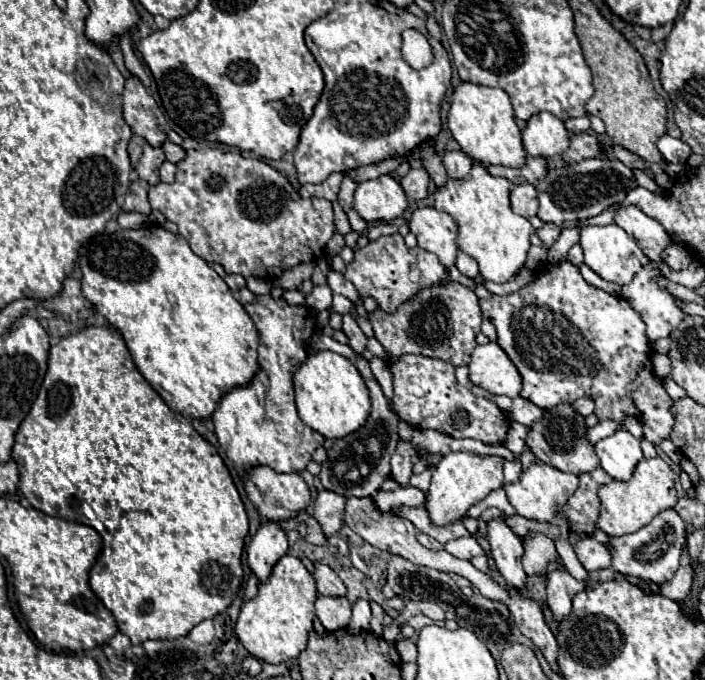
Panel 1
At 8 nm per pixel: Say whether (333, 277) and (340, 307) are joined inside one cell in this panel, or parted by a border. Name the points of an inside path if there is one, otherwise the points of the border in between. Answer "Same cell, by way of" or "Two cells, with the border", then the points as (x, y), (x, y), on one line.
Two cells, with the border (333, 294), (343, 295), (344, 297), (350, 299), (352, 303), (355, 303)

